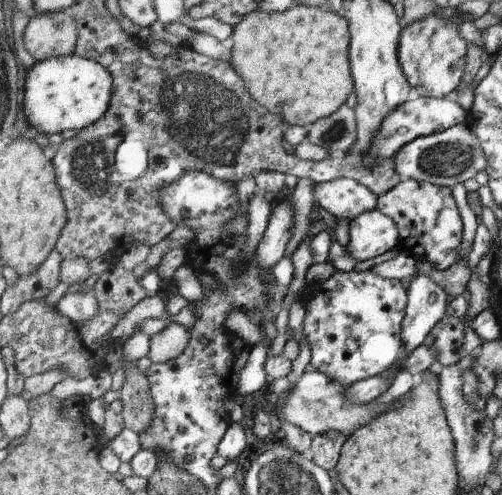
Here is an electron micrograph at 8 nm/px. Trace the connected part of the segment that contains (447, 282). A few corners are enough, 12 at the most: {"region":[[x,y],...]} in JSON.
{"region":[[467,257],[439,270],[417,258],[417,274],[430,278],[449,296],[468,288],[471,270]]}

